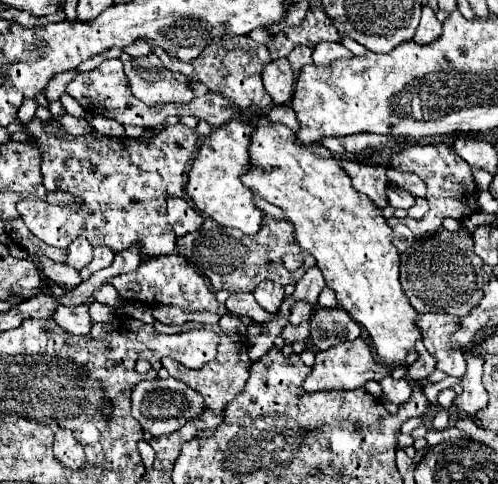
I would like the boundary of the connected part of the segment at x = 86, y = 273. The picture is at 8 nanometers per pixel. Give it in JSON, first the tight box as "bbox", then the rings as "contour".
{"bbox":[81,246,115,280],"contour":[[[97,246],[97,248],[93,250],[93,260],[91,260],[91,264],[87,264],[87,266],[81,270],[81,278],[87,280],[87,278],[89,278],[91,274],[95,274],[97,270],[111,266],[113,256],[115,256],[115,254],[113,254],[111,248],[107,248],[107,246]]]}

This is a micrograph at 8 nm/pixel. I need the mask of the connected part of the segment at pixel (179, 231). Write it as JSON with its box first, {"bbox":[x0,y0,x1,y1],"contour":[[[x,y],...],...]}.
{"bbox":[167,196,203,238],"contour":[[[167,196],[167,218],[179,238],[201,228],[203,224],[201,214],[187,200],[173,198],[173,196]]]}

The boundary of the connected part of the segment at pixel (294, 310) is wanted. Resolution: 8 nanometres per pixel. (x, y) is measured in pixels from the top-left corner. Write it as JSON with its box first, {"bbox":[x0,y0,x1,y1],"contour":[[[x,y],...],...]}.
{"bbox":[289,302,313,324],"contour":[[[295,302],[295,306],[291,306],[291,310],[289,310],[289,322],[301,324],[303,320],[311,318],[311,312],[313,312],[313,308],[307,302]]]}

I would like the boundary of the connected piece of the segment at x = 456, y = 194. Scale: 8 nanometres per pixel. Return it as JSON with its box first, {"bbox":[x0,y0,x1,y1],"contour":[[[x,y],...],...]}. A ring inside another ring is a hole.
{"bbox":[391,144,479,236],"contour":[[[447,144],[405,146],[401,152],[395,152],[391,156],[391,166],[395,170],[399,170],[399,172],[413,172],[413,174],[417,174],[427,186],[425,200],[429,202],[429,210],[425,212],[425,216],[421,220],[411,220],[411,218],[403,220],[403,224],[409,226],[415,236],[435,234],[441,228],[441,222],[445,218],[463,220],[463,218],[469,216],[469,212],[479,212],[479,204],[477,204],[479,188],[477,188],[477,184],[473,180],[471,166],[463,158],[453,154],[451,146],[447,146]]]}

